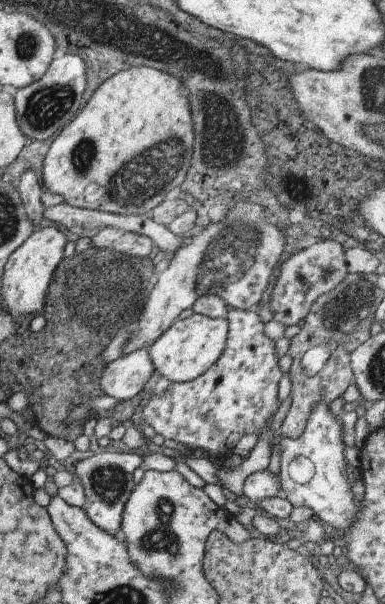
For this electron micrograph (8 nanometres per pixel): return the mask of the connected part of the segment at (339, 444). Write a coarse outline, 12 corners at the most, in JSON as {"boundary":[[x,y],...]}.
{"boundary":[[317,401],[297,438],[278,430],[291,506],[343,536],[355,521],[344,428]]}

